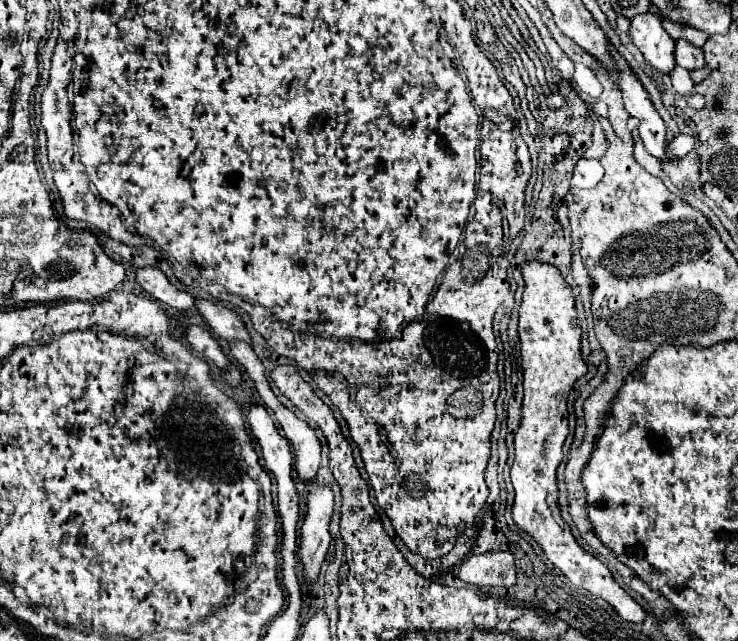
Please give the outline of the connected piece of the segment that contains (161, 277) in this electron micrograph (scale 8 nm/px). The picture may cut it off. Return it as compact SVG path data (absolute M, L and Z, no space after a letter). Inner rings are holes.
M151 266L139 268L137 282L147 294L151 294L155 300L159 300L165 306L173 306L177 310L193 308L193 296L183 290L177 290L159 268L151 268Z

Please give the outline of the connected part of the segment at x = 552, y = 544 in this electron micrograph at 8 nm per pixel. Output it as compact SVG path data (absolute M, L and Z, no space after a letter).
M525 262L523 280L525 292L519 312L519 340L525 374L525 398L521 428L515 434L515 462L510 469L511 482L515 486L513 520L519 528L531 532L531 536L545 550L547 558L569 578L573 586L585 588L607 600L623 620L643 622L647 612L613 580L601 560L577 544L571 528L559 516L557 466L563 458L561 446L569 434L567 396L573 384L587 374L587 362L581 356L581 326L575 310L575 298L561 272L551 264Z

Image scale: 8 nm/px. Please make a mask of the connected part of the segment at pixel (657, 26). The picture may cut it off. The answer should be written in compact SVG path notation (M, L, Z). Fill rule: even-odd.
M647 12L631 20L631 40L643 52L645 60L659 72L669 74L675 68L675 40L663 30L661 18Z

